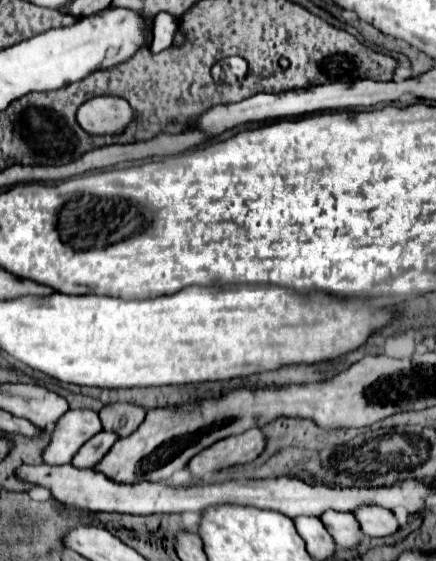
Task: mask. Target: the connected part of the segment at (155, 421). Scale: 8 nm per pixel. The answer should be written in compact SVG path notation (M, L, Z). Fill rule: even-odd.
M264 388L264 390L236 390L216 400L196 402L188 408L172 410L150 410L140 424L140 428L128 436L120 438L110 452L98 462L96 470L104 472L110 480L118 484L140 484L140 482L164 482L176 470L182 470L192 456L200 450L212 446L214 442L228 438L232 434L242 434L248 428L264 426L278 416L292 418L312 418L314 410L304 410L304 388Z

